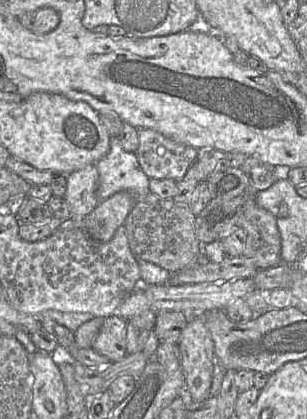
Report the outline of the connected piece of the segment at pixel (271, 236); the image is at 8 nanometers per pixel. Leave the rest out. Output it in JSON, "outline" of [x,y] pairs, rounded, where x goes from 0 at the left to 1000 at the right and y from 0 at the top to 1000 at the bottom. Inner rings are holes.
{"outline":[[[808,475],[792,492],[782,542],[805,554],[801,592],[785,609],[814,621],[831,640],[860,644],[922,628],[915,563],[899,520],[844,494],[831,475]]]}

